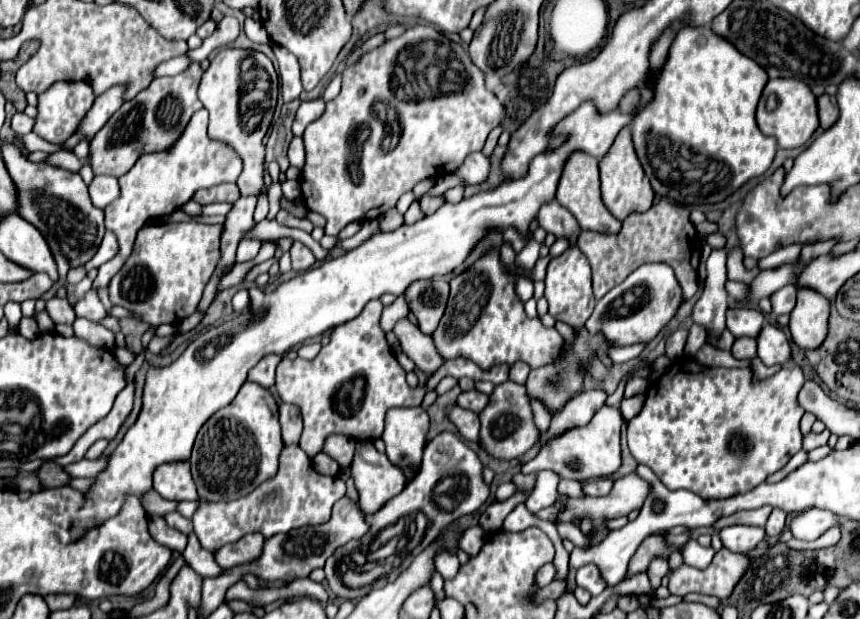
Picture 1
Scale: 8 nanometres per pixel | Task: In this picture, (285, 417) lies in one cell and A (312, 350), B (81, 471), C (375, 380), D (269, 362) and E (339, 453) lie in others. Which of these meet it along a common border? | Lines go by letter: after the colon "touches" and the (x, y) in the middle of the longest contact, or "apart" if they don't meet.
A: apart
B: apart
C: touches (300, 415)
D: apart
E: apart

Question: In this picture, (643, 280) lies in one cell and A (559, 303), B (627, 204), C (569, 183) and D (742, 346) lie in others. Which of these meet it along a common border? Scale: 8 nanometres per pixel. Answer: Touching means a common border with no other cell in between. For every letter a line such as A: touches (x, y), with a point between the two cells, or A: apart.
A: touches (590, 314)
B: apart
C: apart
D: apart

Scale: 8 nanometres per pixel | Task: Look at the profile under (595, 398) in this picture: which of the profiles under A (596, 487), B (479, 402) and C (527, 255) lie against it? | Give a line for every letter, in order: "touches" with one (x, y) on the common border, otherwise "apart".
A: apart
B: apart
C: apart

